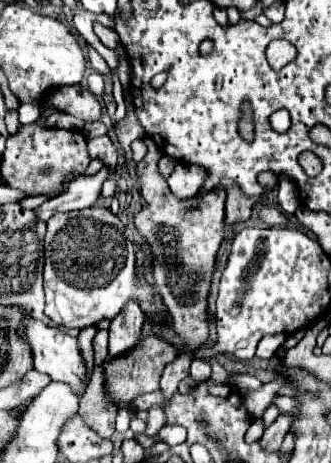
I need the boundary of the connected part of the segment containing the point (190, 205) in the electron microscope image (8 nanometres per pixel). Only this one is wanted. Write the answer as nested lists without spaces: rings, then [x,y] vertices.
[[[144,139],[148,153],[138,163],[138,177],[140,177],[140,193],[146,201],[146,207],[134,215],[134,223],[138,231],[146,237],[152,247],[152,267],[154,267],[154,281],[156,289],[162,295],[162,301],[170,313],[172,325],[176,333],[182,337],[186,349],[166,365],[160,381],[160,389],[164,395],[172,395],[178,389],[178,383],[188,377],[192,351],[206,343],[208,339],[208,315],[206,315],[206,297],[212,281],[214,259],[216,251],[222,243],[222,229],[224,229],[224,199],[226,191],[220,185],[216,191],[204,193],[192,199],[176,199],[170,191],[166,181],[158,173],[158,159],[162,151],[156,147],[152,139]]]

